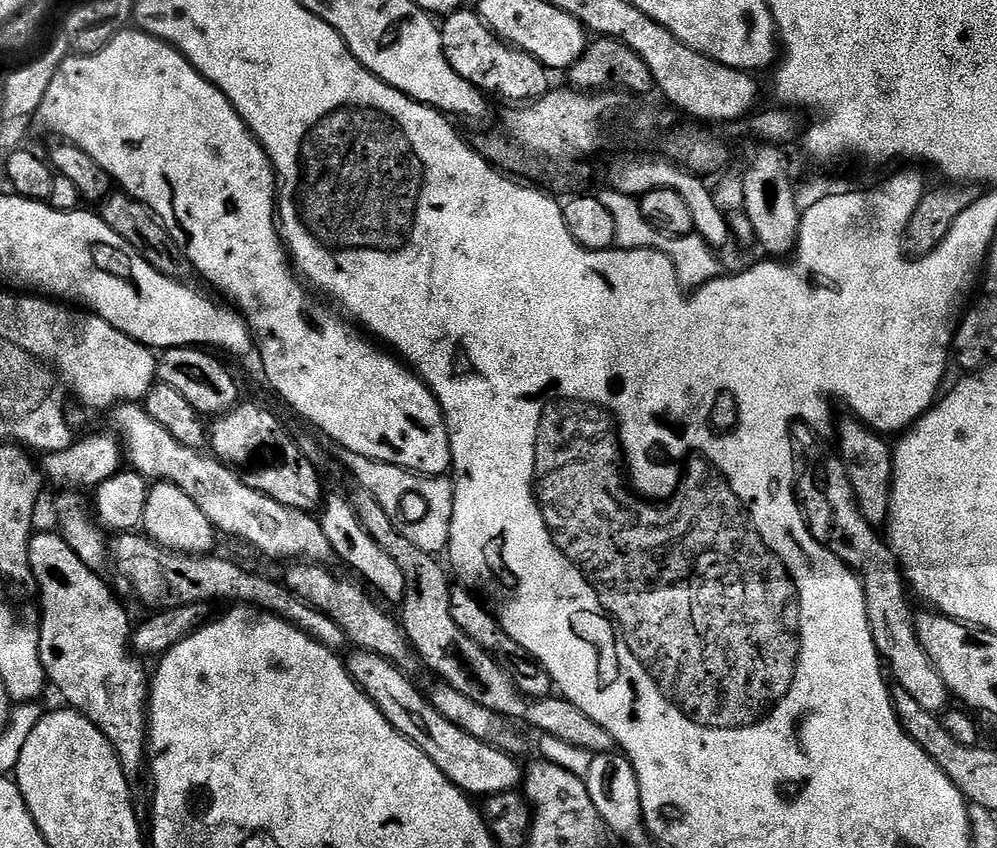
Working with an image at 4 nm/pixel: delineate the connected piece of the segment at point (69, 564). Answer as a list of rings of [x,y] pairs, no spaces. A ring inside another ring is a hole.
[[[37,531],[33,535],[30,546],[28,547],[30,554],[30,566],[32,567],[32,580],[34,584],[40,587],[40,620],[38,619],[38,627],[40,629],[40,657],[42,658],[42,666],[44,667],[45,677],[54,687],[60,691],[60,696],[65,705],[69,708],[76,709],[90,722],[94,722],[94,726],[98,726],[98,730],[102,730],[102,734],[110,742],[110,746],[114,746],[114,754],[118,758],[118,762],[122,766],[122,770],[126,774],[126,782],[128,788],[132,792],[132,805],[137,816],[144,818],[150,812],[150,761],[148,758],[148,694],[150,691],[150,676],[139,659],[134,655],[130,647],[130,626],[128,628],[128,612],[122,605],[116,601],[116,596],[110,589],[104,585],[104,580],[100,577],[101,573],[94,570],[90,566],[86,566],[86,562],[82,562],[82,558],[78,558],[78,554],[74,554],[74,550],[70,550],[70,546],[60,535],[59,531],[52,532]]]

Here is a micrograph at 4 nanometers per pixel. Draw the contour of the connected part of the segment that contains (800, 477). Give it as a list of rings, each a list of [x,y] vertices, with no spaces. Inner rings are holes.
[[[804,426],[793,431],[796,453],[796,500],[811,534],[822,546],[828,547],[849,569],[860,577],[867,600],[867,620],[872,635],[871,647],[881,661],[888,663],[895,683],[907,690],[925,709],[940,714],[949,707],[950,693],[942,674],[930,660],[916,633],[914,608],[906,596],[908,588],[891,545],[878,536],[879,532],[866,522],[856,508],[845,464],[839,458],[828,460],[819,444],[817,433]]]

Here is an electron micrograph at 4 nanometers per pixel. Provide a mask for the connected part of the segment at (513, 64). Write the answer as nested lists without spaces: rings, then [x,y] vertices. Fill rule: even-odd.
[[[465,6],[455,12],[447,13],[445,24],[440,28],[442,50],[446,54],[446,62],[454,66],[466,82],[481,88],[489,97],[500,100],[513,100],[516,106],[523,106],[531,101],[540,100],[550,91],[548,84],[549,69],[544,67],[538,58],[518,50],[513,44],[507,44],[498,38],[484,24],[479,11]]]

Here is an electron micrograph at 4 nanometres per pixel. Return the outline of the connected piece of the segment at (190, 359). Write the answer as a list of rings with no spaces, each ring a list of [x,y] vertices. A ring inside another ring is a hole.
[[[200,346],[190,348],[165,348],[156,361],[156,379],[159,383],[178,390],[194,410],[204,418],[217,418],[236,407],[241,399],[236,380],[224,369],[220,360],[215,360],[211,351]]]

